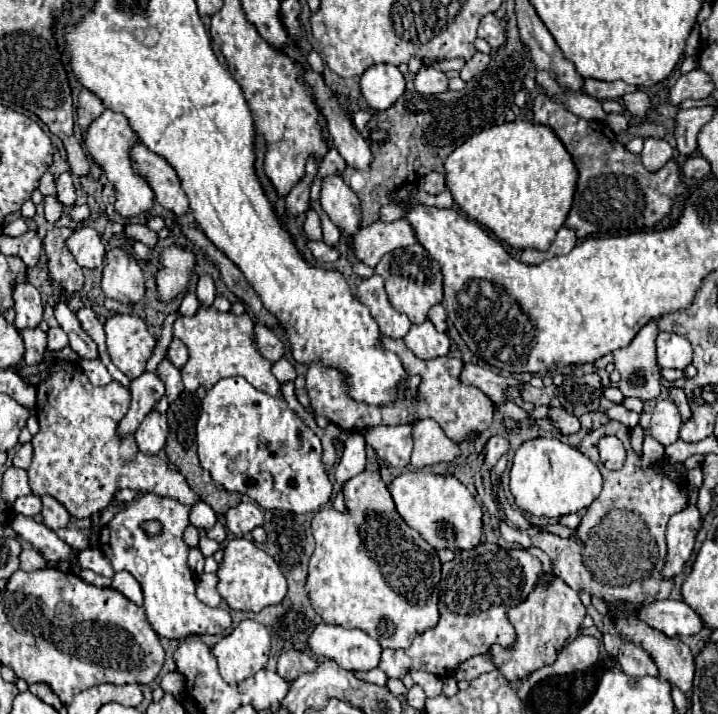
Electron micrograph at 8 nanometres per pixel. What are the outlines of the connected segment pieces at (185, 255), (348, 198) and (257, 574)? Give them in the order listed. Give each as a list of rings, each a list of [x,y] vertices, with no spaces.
[[[170,245],[162,251],[160,269],[156,273],[158,293],[162,301],[174,299],[188,283],[190,269],[194,265],[194,255],[186,249],[180,249],[178,245]]]
[[[328,175],[322,179],[320,203],[324,213],[340,231],[352,237],[360,229],[360,201],[356,193],[340,179],[340,175]]]
[[[232,539],[224,547],[224,559],[218,567],[218,591],[230,609],[262,611],[268,605],[280,603],[286,595],[286,577],[278,563],[248,539]]]

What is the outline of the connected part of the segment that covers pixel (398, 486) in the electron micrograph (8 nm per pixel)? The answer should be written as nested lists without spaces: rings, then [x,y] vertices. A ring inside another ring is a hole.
[[[410,471],[396,477],[388,489],[392,493],[400,517],[412,529],[420,531],[422,539],[430,543],[436,551],[450,549],[458,553],[458,551],[470,551],[472,547],[484,543],[486,535],[482,525],[482,507],[456,477]]]

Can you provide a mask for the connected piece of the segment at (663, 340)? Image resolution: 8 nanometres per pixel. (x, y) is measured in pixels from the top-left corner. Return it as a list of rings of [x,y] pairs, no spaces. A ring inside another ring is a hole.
[[[662,331],[656,339],[656,359],[660,367],[686,369],[692,363],[692,345],[678,333]]]

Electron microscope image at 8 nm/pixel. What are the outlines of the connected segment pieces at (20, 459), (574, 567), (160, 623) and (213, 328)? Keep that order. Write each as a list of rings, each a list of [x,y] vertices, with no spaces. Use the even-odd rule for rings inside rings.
[[[26,443],[26,445],[22,445],[22,447],[18,449],[18,453],[14,455],[12,463],[14,463],[14,467],[26,469],[26,467],[30,465],[30,461],[32,461],[32,445],[30,445],[30,443]]]
[[[610,421],[596,431],[590,431],[580,451],[598,465],[604,477],[604,489],[586,509],[576,535],[570,539],[560,539],[548,531],[540,531],[532,537],[534,547],[542,549],[554,565],[556,575],[566,581],[572,589],[584,589],[592,595],[600,595],[608,607],[614,601],[626,601],[634,607],[642,603],[668,599],[672,589],[672,579],[660,579],[660,567],[666,557],[666,523],[668,519],[688,505],[686,483],[674,483],[660,475],[658,469],[642,469],[640,457],[630,447],[630,429],[618,421]],[[606,435],[618,437],[626,447],[626,463],[620,471],[608,471],[600,463],[598,441]]]
[[[146,493],[134,499],[124,511],[100,529],[100,549],[110,559],[114,571],[128,571],[136,577],[144,593],[144,611],[160,637],[182,639],[188,635],[220,635],[230,625],[230,613],[224,609],[212,609],[198,601],[194,573],[188,567],[188,545],[182,539],[188,527],[190,507],[176,499]],[[146,521],[158,521],[162,525],[158,535],[150,535],[144,529]]]
[[[200,305],[194,317],[178,317],[174,323],[174,337],[182,339],[190,351],[188,363],[182,367],[182,383],[188,391],[196,391],[200,385],[210,389],[220,379],[226,377],[244,377],[250,385],[254,385],[258,391],[270,393],[280,397],[280,383],[270,373],[272,363],[266,361],[252,341],[252,329],[254,323],[248,313],[244,315],[232,315],[232,313],[220,313],[212,305],[204,307]]]

